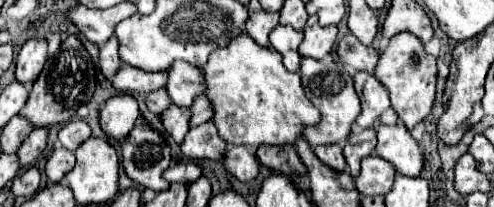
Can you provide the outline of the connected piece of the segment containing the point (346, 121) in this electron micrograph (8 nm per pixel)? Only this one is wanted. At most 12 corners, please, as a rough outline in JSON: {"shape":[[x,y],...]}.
{"shape":[[303,57],[299,77],[321,113],[311,147],[343,143],[361,101],[331,59]]}

